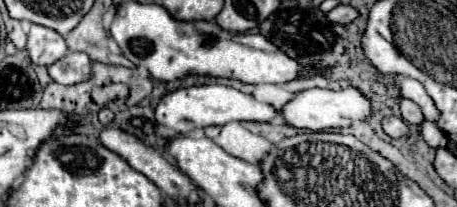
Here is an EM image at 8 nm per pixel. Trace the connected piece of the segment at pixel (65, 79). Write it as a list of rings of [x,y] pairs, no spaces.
[[[69,51],[65,55],[65,59],[59,59],[57,63],[53,63],[49,67],[49,75],[53,77],[53,81],[57,81],[61,85],[77,85],[77,83],[91,79],[91,73],[89,75],[83,73],[85,67],[89,67],[89,65],[91,65],[89,55]]]

